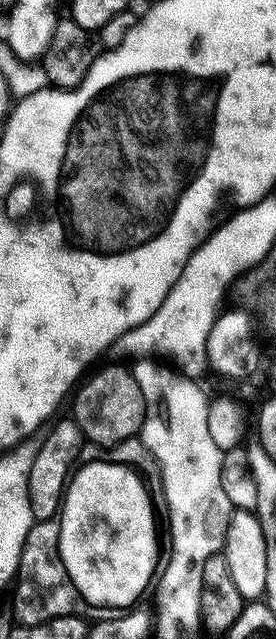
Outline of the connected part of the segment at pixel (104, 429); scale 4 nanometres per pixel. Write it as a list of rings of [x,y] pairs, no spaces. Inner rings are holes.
[[[127,365],[108,366],[105,370],[98,371],[89,382],[81,381],[75,394],[71,399],[70,414],[91,445],[93,442],[96,446],[116,446],[119,442],[128,442],[139,435],[144,423],[146,404],[142,388],[138,388],[138,380],[134,380]]]

